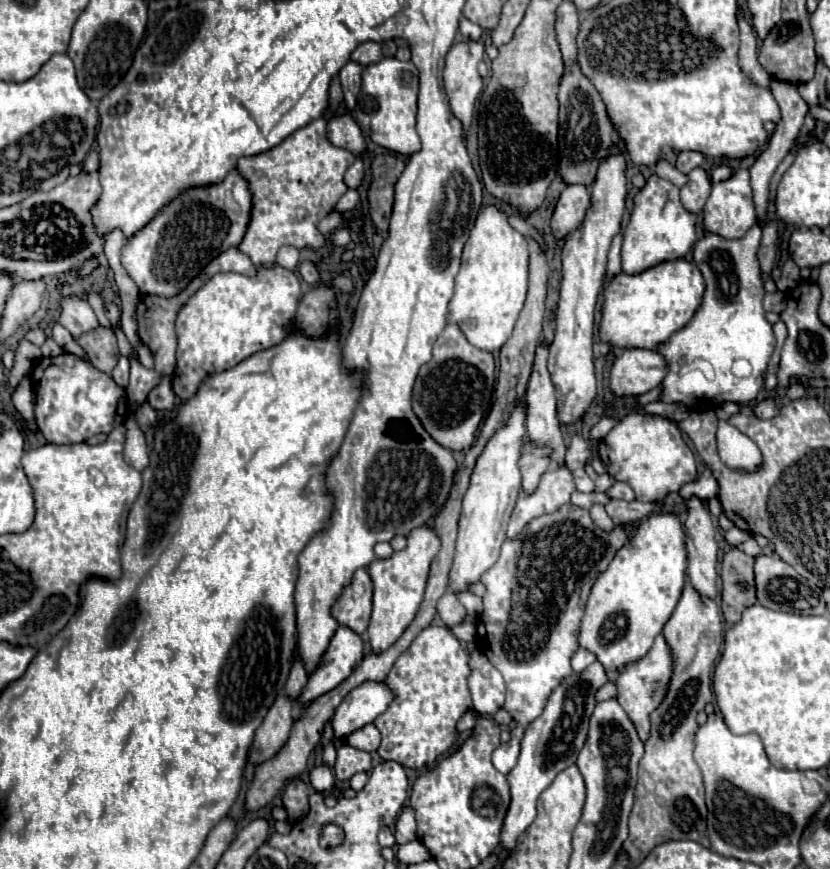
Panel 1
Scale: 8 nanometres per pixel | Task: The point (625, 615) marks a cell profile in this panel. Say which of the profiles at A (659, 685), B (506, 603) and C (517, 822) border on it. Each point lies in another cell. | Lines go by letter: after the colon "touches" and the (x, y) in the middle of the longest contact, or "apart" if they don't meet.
A: touches (642, 658)
B: touches (590, 592)
C: touches (603, 667)

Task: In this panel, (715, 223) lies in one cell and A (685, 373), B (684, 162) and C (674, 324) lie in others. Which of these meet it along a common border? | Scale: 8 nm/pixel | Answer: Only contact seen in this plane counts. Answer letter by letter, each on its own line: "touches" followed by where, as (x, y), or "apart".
A: touches (731, 238)
B: apart
C: apart

